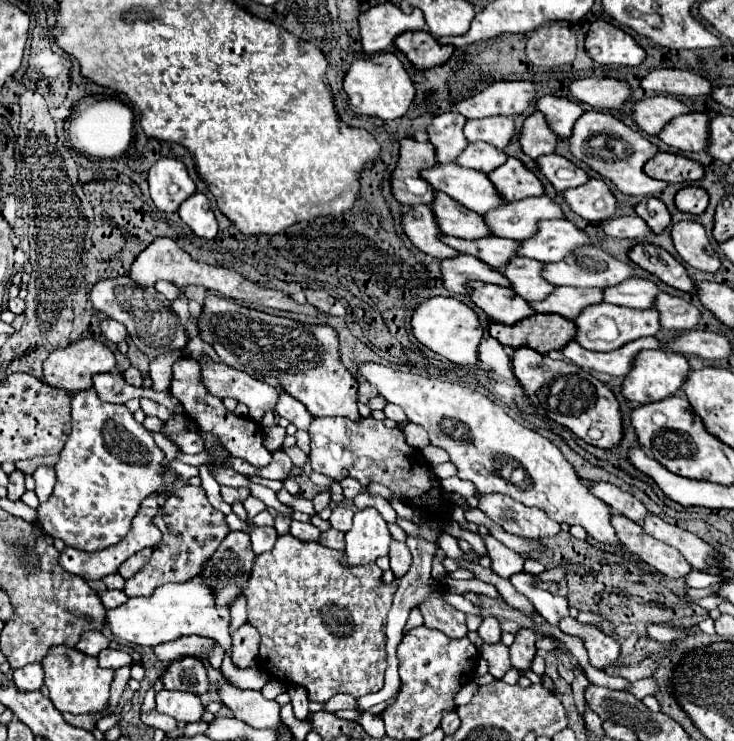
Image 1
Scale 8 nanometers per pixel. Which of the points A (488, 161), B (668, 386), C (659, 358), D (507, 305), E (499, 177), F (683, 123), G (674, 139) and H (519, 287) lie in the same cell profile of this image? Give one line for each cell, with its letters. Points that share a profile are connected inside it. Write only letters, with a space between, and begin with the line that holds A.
A
B C
D
E
F G
H

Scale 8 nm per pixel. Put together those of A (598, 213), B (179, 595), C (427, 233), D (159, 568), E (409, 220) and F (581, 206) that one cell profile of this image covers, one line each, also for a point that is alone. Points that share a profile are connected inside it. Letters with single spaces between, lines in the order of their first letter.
A F
B
C E
D

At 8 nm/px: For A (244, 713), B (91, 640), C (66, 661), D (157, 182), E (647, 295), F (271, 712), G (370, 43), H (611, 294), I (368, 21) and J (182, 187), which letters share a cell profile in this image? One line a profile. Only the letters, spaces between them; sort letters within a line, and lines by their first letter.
A F
B
C
D J
E H
G I

